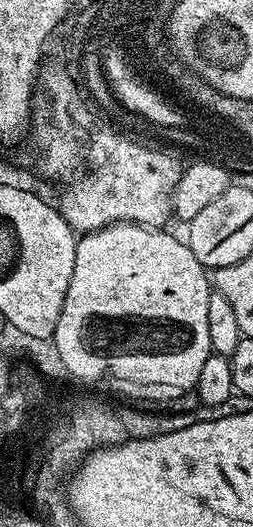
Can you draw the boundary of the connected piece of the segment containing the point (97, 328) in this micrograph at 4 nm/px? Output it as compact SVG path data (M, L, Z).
M120 223L107 225L96 233L84 233L76 240L73 275L69 279L69 291L61 307L61 315L55 324L54 341L70 376L74 380L79 380L81 384L96 385L99 389L120 393L123 397L136 397L139 401L175 401L178 397L190 394L194 390L197 375L201 375L205 359L209 359L213 352L209 339L209 303L213 296L213 285L209 280L208 270L204 269L203 264L196 259L191 248L180 238L178 241L173 234L163 232L167 231L159 227Z

